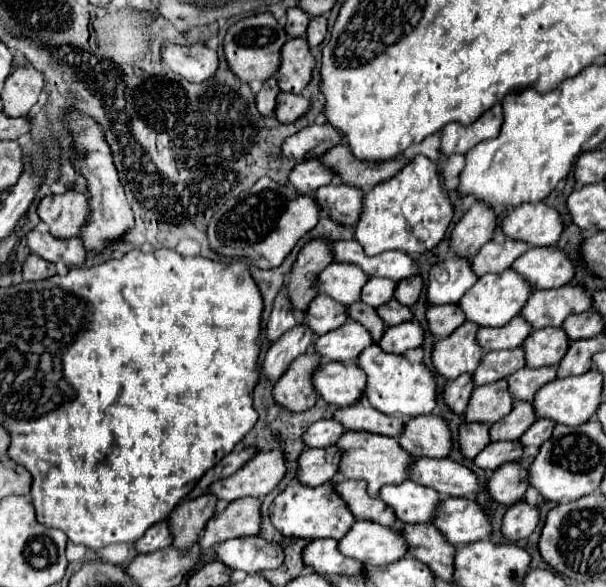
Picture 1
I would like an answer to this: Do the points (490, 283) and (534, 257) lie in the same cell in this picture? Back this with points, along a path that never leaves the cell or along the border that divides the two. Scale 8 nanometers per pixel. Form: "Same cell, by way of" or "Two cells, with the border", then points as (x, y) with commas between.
Two cells, with the border (512, 268), (514, 271), (519, 272), (521, 276), (524, 276), (531, 284), (533, 284), (534, 290)

